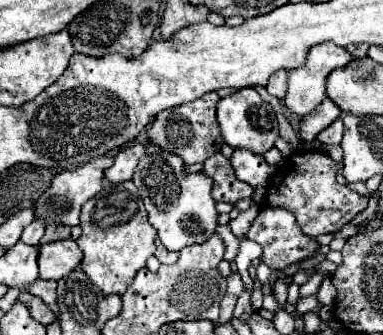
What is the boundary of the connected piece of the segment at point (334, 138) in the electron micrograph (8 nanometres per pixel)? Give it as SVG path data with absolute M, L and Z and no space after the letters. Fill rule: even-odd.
M337 118L327 130L323 130L323 132L317 136L317 140L319 140L321 144L339 144L339 142L341 142L341 136L343 136L343 120Z

